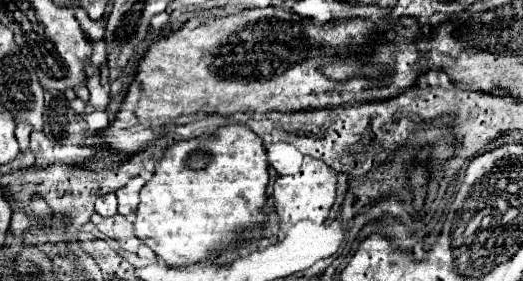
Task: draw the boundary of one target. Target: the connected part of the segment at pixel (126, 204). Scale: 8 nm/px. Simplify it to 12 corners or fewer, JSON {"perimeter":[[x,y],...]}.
{"perimeter":[[133,177],[115,193],[119,215],[137,211],[143,177]]}

